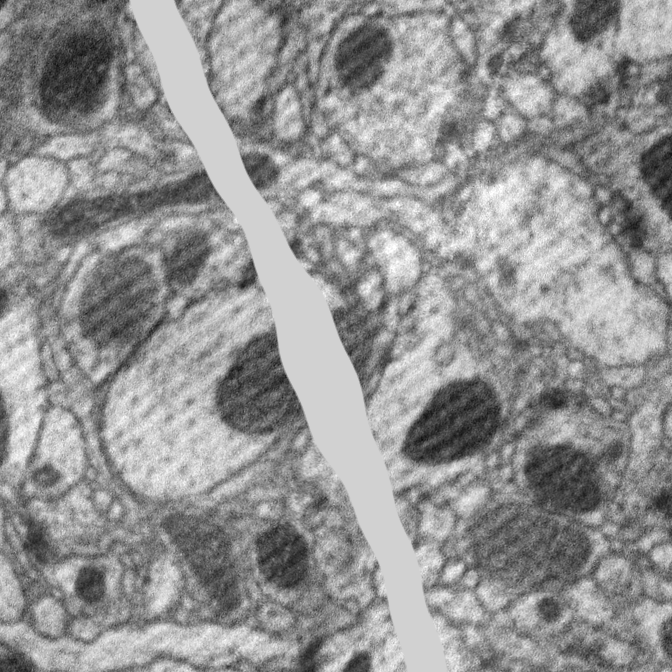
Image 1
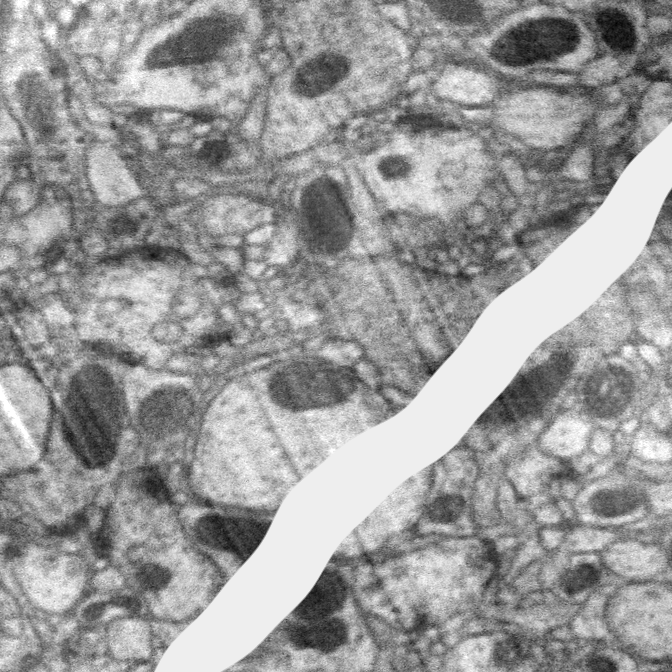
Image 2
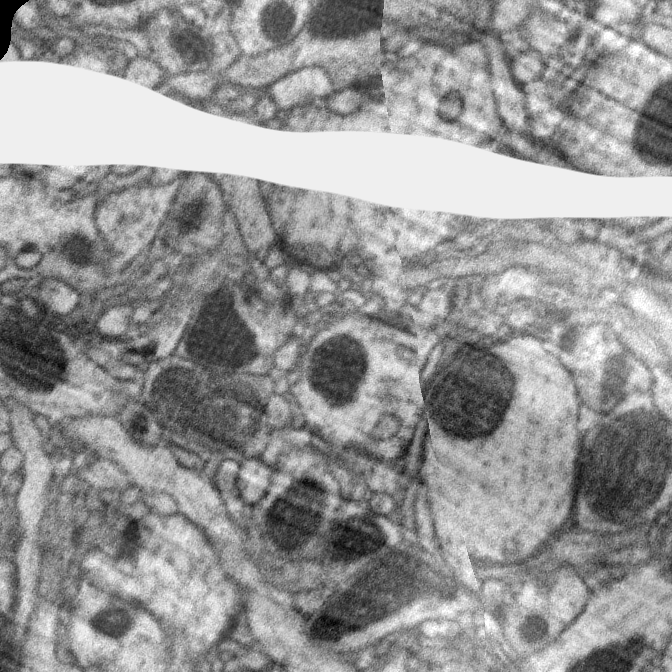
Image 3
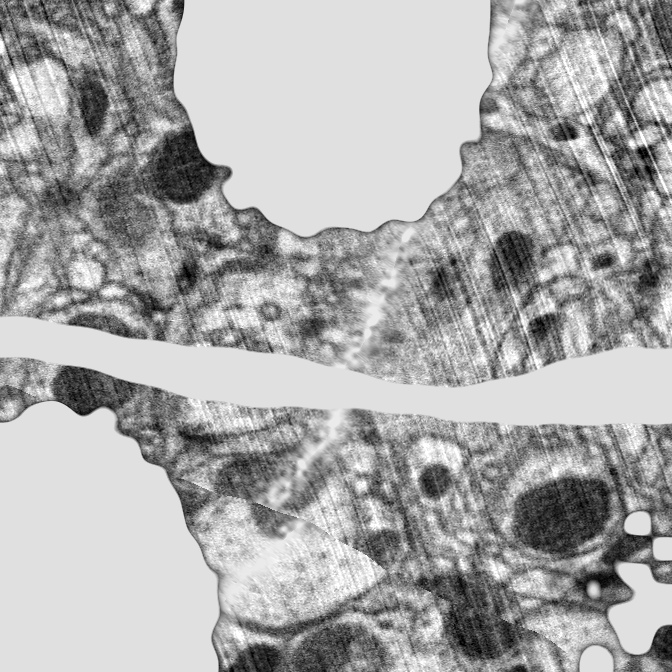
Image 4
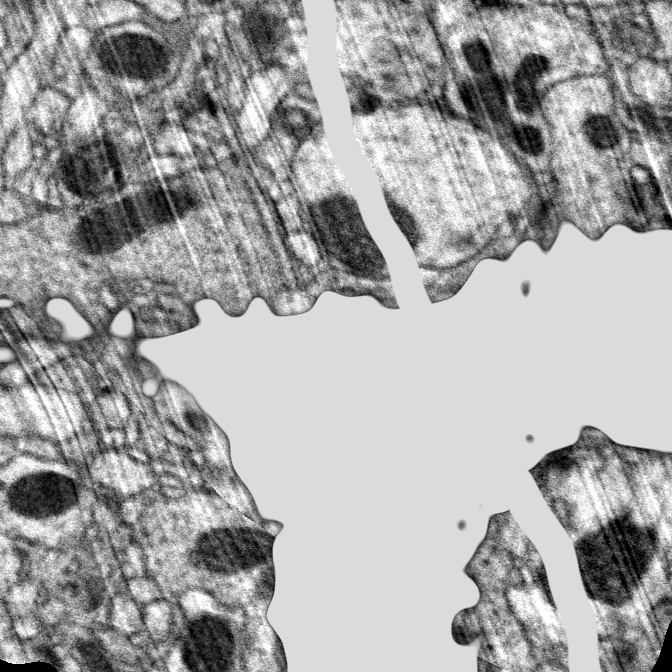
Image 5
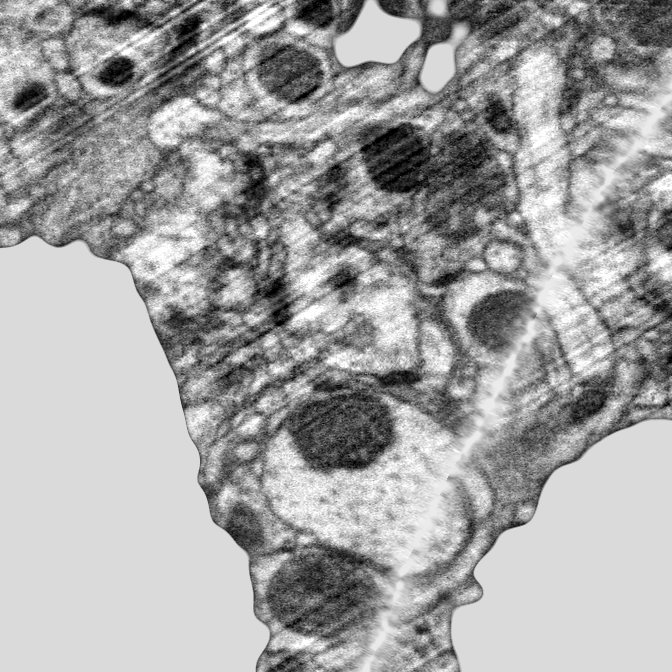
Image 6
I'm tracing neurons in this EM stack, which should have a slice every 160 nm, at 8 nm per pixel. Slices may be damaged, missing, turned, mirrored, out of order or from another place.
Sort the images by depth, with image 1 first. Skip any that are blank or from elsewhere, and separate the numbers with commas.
1, 3, 6, 4, 5, 2

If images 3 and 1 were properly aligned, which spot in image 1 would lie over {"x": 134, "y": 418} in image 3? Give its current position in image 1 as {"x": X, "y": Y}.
{"x": 571, "y": 601}

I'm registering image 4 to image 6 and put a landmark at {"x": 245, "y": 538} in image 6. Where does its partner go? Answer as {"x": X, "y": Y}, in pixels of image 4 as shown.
{"x": 411, "y": 601}

